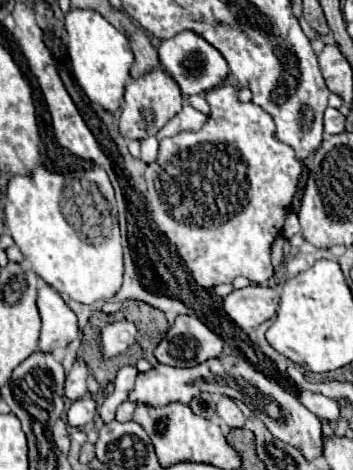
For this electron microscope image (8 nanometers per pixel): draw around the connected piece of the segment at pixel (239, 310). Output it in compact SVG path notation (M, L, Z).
M250 284L240 290L232 290L222 300L224 312L236 326L254 328L270 320L278 310L278 292L268 286Z

